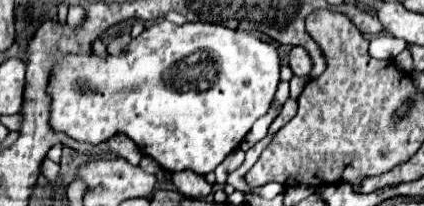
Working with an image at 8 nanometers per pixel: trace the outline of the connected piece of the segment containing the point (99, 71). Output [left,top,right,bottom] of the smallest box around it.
[49,20,279,174]

